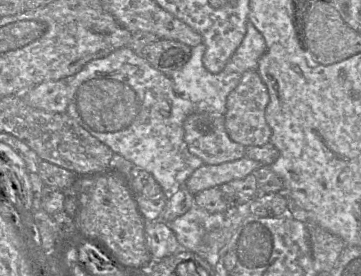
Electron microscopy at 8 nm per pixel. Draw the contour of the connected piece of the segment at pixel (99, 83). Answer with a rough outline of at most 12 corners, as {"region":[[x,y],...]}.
{"region":[[249,21],[218,74],[129,47],[72,77],[66,113],[165,195],[205,164],[187,116],[224,116],[266,52]]}

